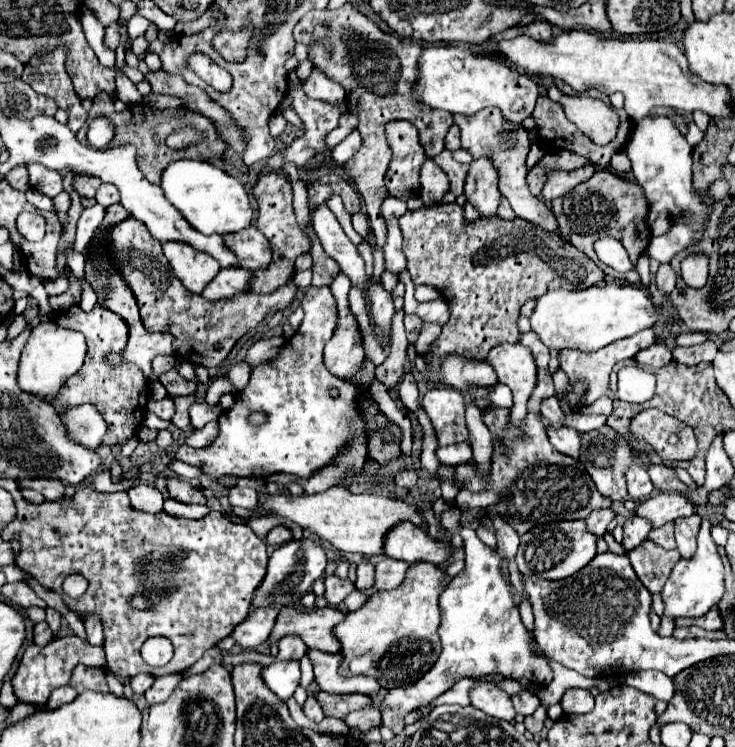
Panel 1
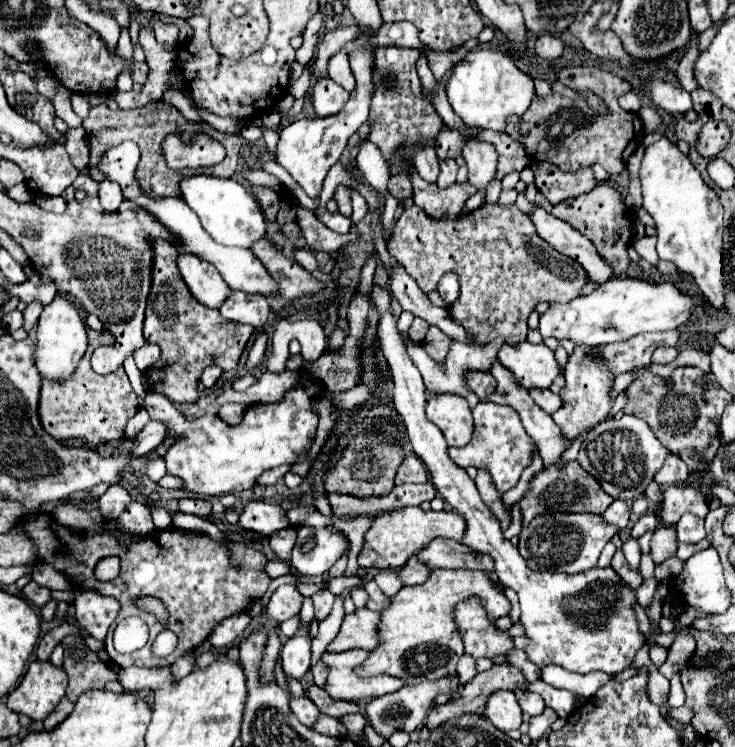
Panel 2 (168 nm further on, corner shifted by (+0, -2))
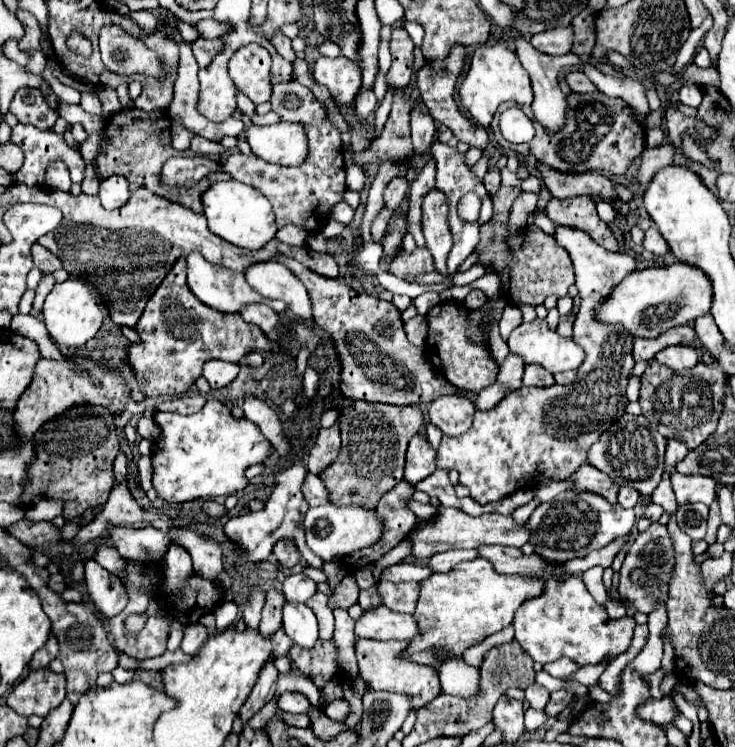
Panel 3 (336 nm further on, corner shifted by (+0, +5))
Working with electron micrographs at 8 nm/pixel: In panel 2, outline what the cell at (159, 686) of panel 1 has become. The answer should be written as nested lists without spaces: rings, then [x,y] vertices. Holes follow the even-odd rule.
[[[194,652],[188,654],[188,656],[182,656],[180,660],[176,660],[172,664],[172,668],[170,668],[172,670],[172,678],[176,678],[176,680],[184,678],[184,676],[188,676],[192,672],[192,668],[194,668]]]

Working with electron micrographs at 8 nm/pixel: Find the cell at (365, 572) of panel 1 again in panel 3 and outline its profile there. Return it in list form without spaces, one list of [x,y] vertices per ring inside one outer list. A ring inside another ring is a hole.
[[[380,581],[378,593],[382,595],[382,601],[388,609],[412,615],[414,607],[416,607],[416,597],[420,595],[420,589],[418,589],[416,581],[402,581],[402,583]]]

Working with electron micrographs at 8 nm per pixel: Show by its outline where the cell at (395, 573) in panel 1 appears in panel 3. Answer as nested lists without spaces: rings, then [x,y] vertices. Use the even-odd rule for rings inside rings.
[[[476,549],[470,551],[448,551],[448,553],[438,553],[434,557],[430,557],[428,567],[436,573],[448,573],[450,569],[454,569],[454,565],[458,565],[460,561],[472,561],[480,557],[480,553]]]

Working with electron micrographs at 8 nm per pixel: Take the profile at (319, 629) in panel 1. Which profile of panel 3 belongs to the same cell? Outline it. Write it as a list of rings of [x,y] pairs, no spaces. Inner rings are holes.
[[[378,607],[372,611],[366,611],[356,621],[356,635],[366,639],[412,639],[420,629],[416,629],[416,619],[412,615],[402,615],[396,611],[390,611],[388,607]]]

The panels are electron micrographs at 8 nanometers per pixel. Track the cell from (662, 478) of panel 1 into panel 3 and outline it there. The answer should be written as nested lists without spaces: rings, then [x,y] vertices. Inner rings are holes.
[[[668,439],[668,445],[666,445],[666,465],[676,465],[680,463],[686,455],[688,455],[688,447],[684,443],[680,443],[678,439]]]

